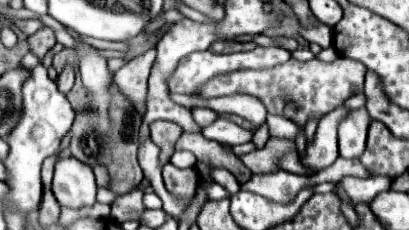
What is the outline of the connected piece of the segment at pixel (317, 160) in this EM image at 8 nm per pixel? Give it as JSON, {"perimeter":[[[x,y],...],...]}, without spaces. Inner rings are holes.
{"perimeter":[[[338,106],[336,110],[332,110],[326,116],[322,116],[314,138],[308,142],[304,156],[300,156],[300,164],[308,172],[316,174],[316,172],[324,170],[326,166],[330,166],[338,158],[338,132],[336,132],[336,124],[346,114],[348,114],[348,110],[344,106]]]}

